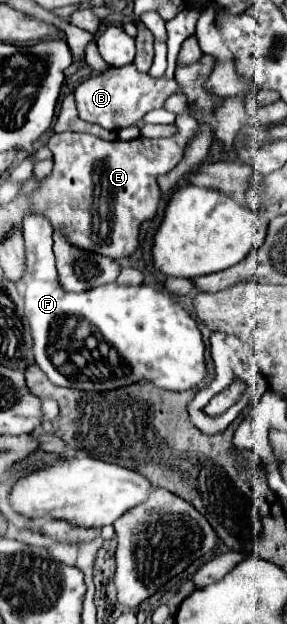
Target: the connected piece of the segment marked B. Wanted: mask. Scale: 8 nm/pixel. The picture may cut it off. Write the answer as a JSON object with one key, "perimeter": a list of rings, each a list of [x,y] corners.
{"perimeter":[[[133,64],[121,66],[121,68],[109,68],[103,74],[91,76],[89,80],[81,82],[73,96],[77,102],[79,118],[85,122],[95,122],[107,130],[121,130],[127,126],[135,126],[141,116],[155,108],[163,108],[167,96],[181,92],[175,80],[167,78],[151,78],[149,74],[139,72]]]}

